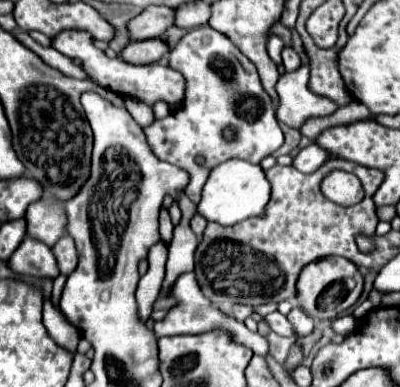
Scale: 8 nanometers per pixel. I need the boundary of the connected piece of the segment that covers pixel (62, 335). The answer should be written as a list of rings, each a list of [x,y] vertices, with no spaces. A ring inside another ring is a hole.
[[[51,301],[43,303],[42,322],[47,329],[47,333],[51,335],[51,339],[65,351],[75,353],[77,343],[79,343],[79,331],[69,325],[65,321],[63,315],[59,315],[59,311],[51,305]]]

